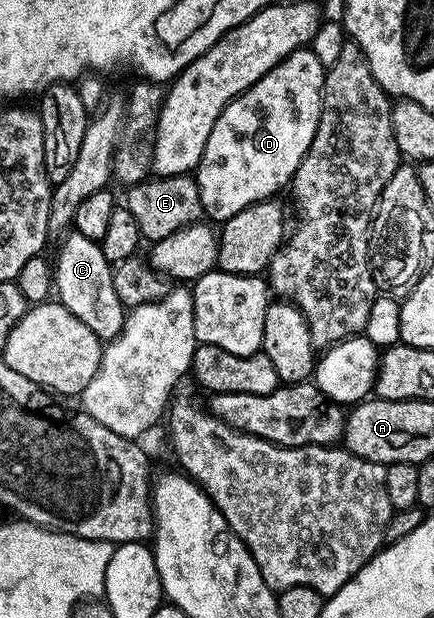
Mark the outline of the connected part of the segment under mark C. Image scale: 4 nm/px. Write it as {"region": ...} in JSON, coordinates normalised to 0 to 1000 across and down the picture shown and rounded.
{"region":[[[164,374],[134,392],[136,411],[122,416],[122,468],[134,492],[154,498],[214,542],[244,555],[283,532],[288,495],[270,484],[270,464],[260,464],[260,429],[242,419],[226,390],[196,387],[196,380]]]}

